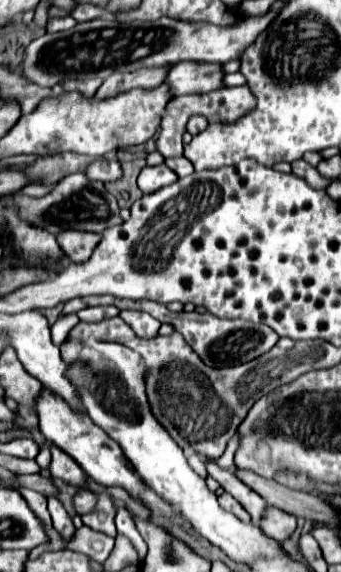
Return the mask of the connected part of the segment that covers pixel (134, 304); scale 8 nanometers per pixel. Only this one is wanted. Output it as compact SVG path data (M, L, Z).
M94 295L94 297L78 297L78 299L70 299L64 305L62 315L68 313L78 313L84 307L92 307L92 305L114 305L118 309L136 309L136 311L146 311L150 313L154 319L158 319L160 323L170 323L184 339L186 343L194 349L194 353L210 367L234 367L246 361L252 361L260 355L264 355L266 351L270 351L276 341L280 339L268 325L262 323L252 323L252 321L244 321L244 319L220 319L214 317L210 313L172 313L166 309L166 305L156 303L156 301L130 301L130 299L118 299L114 295Z

